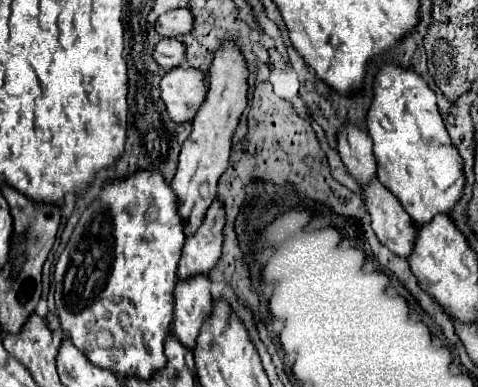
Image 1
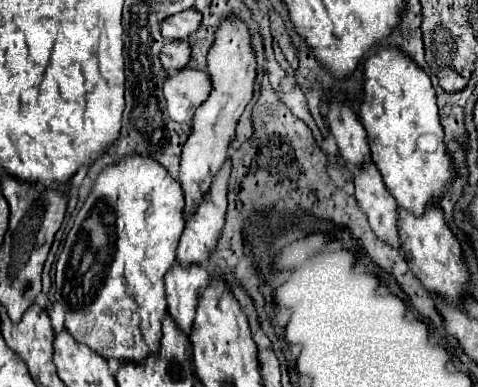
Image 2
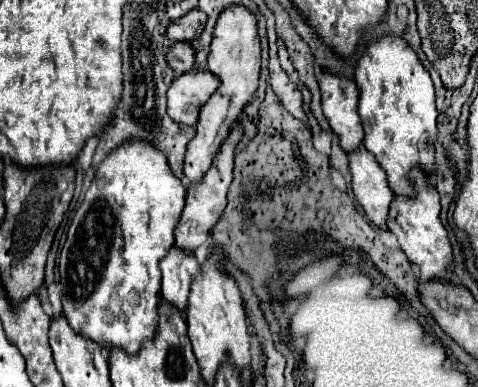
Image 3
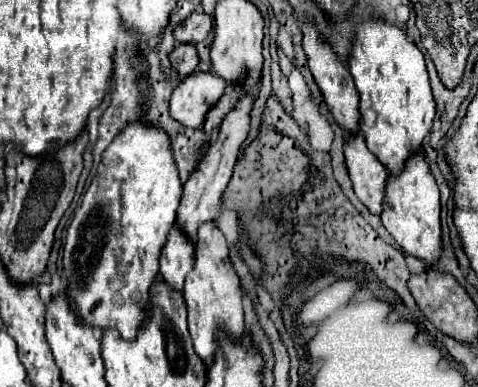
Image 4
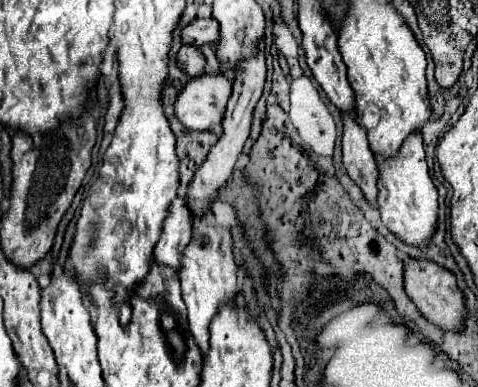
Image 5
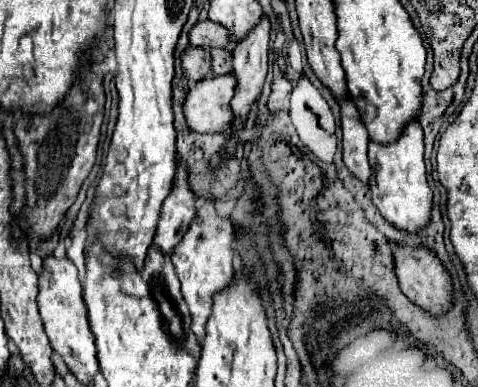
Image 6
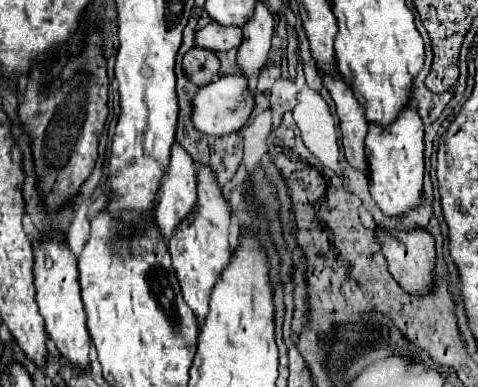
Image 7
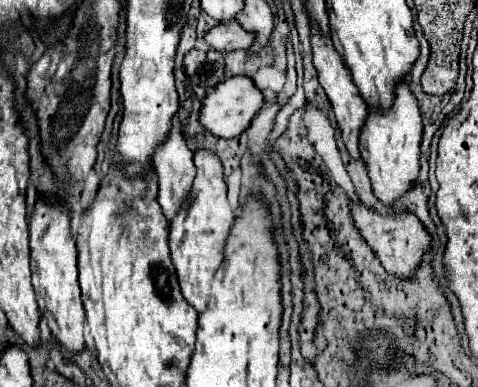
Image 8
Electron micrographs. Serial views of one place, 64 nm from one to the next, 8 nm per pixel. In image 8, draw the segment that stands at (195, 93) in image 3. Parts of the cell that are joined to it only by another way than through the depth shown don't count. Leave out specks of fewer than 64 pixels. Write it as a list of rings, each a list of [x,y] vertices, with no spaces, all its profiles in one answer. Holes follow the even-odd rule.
[[[232,76],[220,82],[212,92],[202,98],[200,108],[200,124],[206,132],[212,132],[218,138],[234,138],[240,136],[252,122],[254,114],[262,108],[262,92],[254,86],[248,76]]]

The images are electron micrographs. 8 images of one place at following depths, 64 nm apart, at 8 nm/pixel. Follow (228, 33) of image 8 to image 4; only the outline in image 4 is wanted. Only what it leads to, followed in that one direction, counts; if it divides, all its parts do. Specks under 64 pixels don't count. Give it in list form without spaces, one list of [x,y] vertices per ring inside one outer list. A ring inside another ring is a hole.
[[[192,12],[188,16],[188,20],[184,20],[182,24],[178,24],[174,28],[174,38],[176,42],[190,42],[196,44],[200,40],[204,40],[204,36],[208,36],[212,32],[212,18],[204,12]]]

